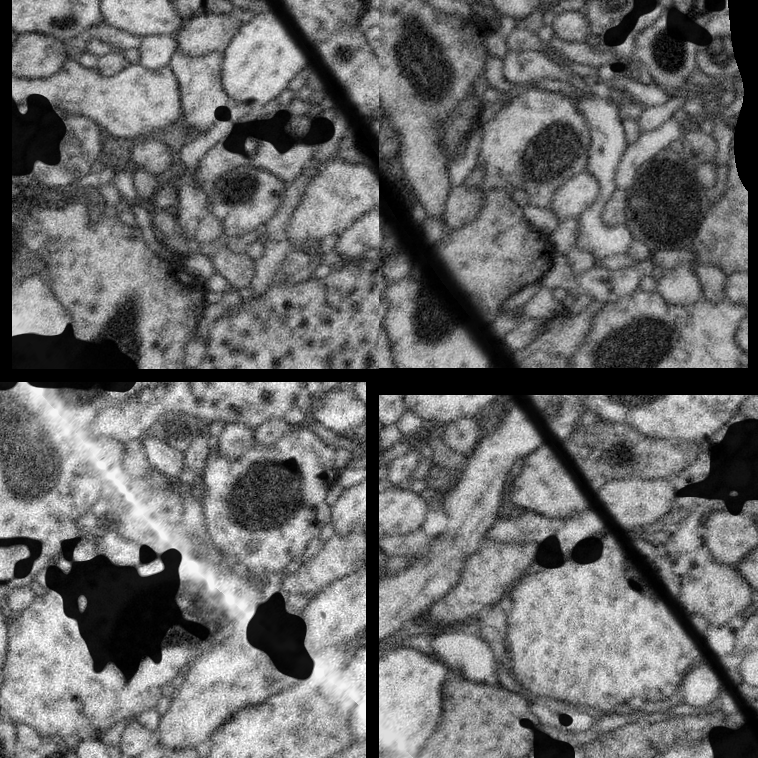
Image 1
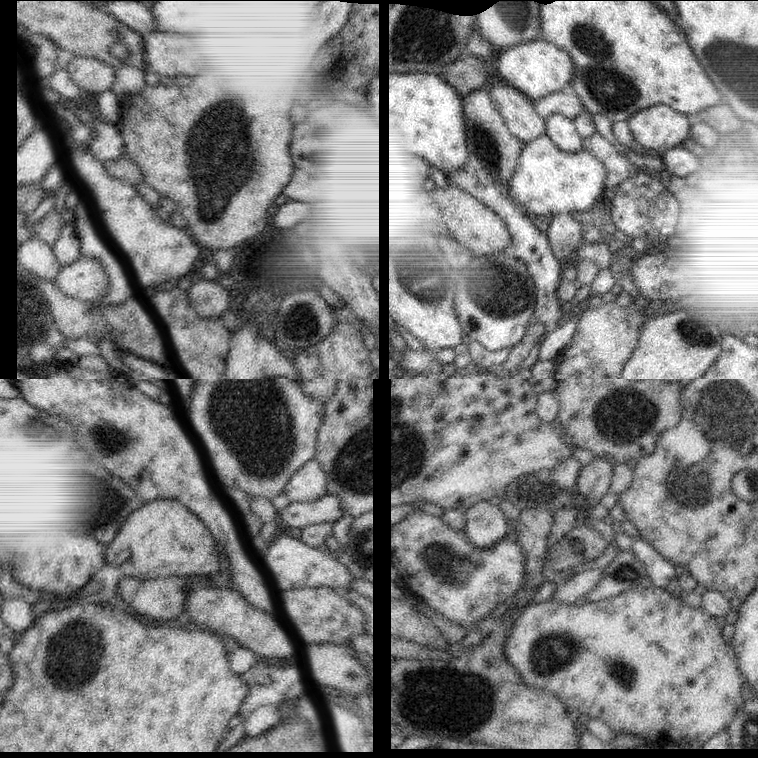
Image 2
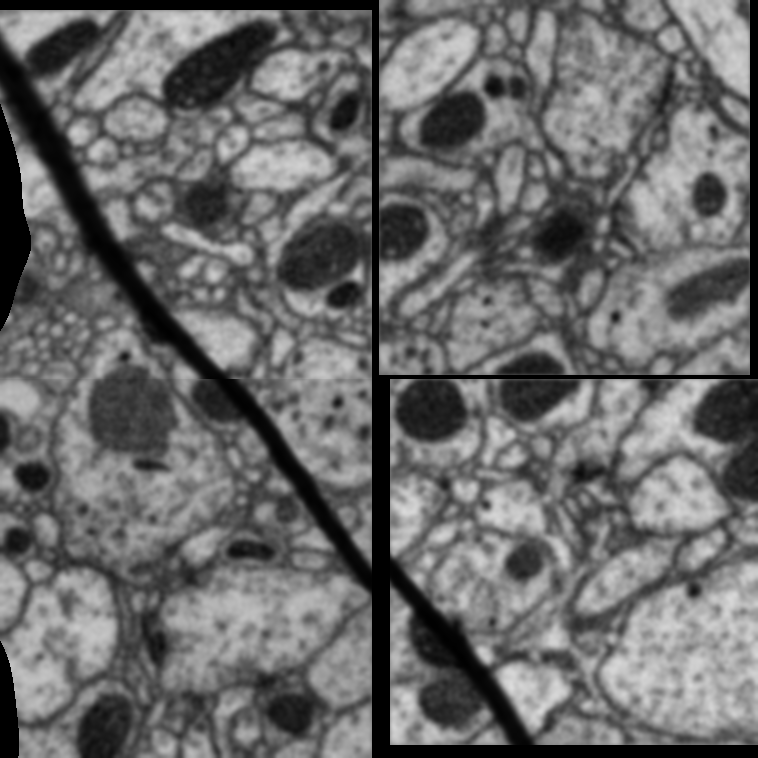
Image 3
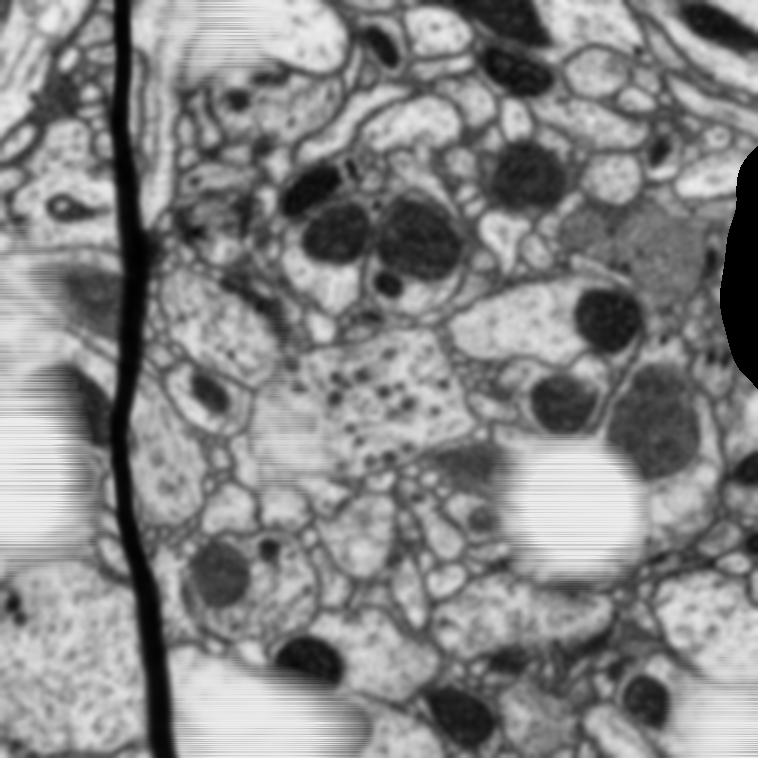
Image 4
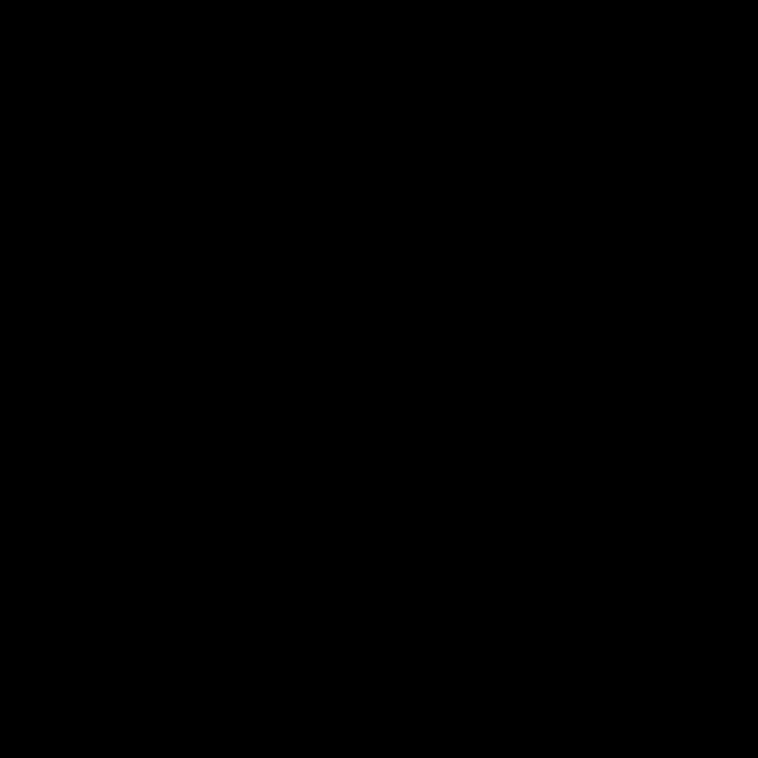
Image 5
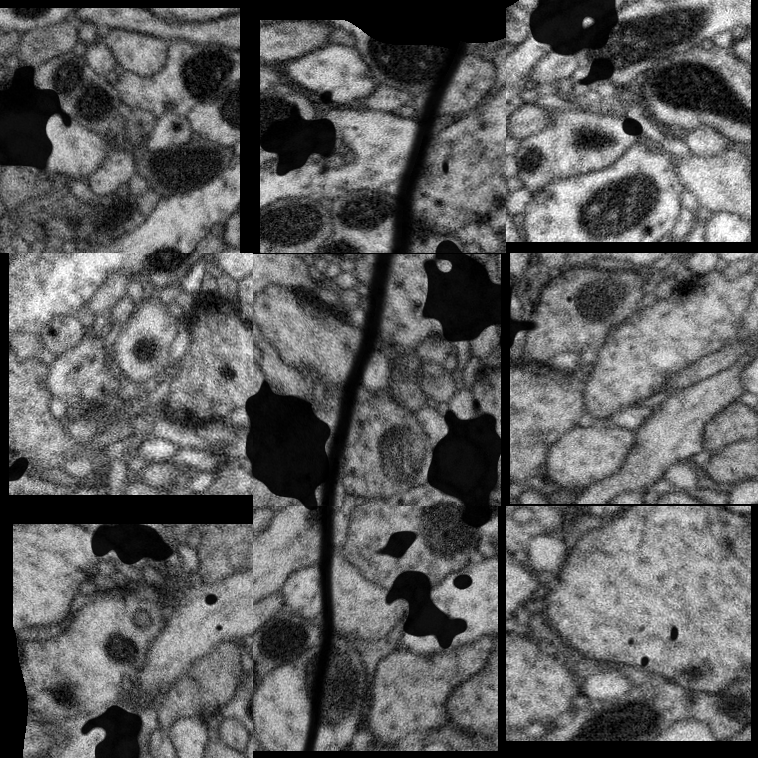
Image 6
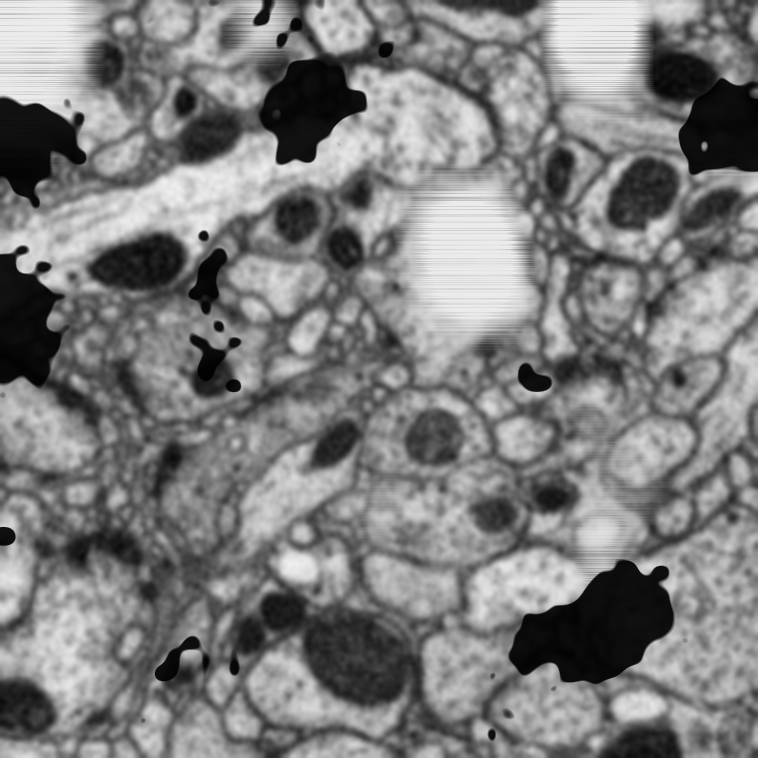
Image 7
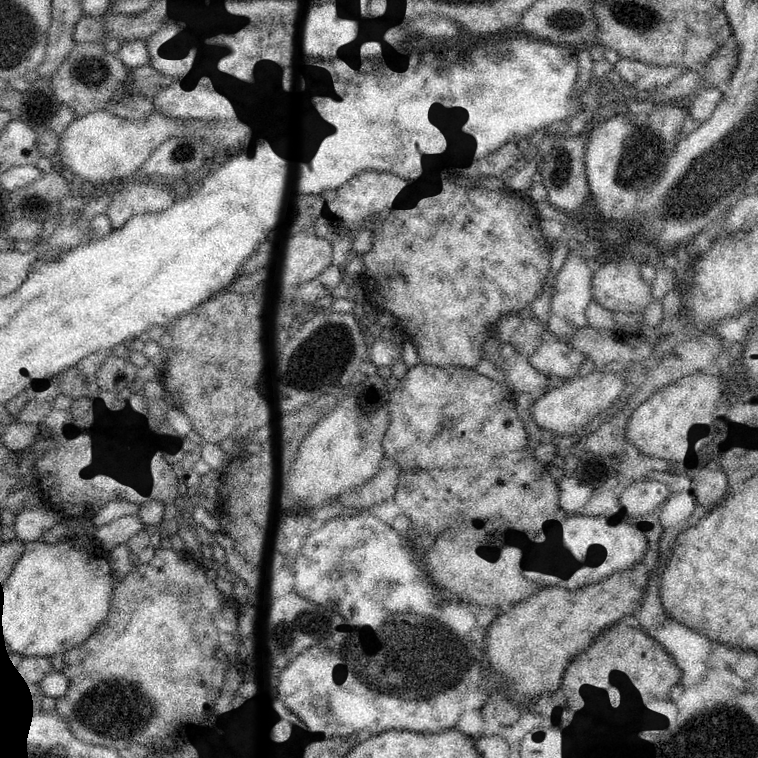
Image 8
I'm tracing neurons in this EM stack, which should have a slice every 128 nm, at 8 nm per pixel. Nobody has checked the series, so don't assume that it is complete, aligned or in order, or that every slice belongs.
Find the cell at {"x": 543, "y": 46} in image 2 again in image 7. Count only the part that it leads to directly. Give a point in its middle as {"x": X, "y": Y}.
{"x": 339, "y": 24}

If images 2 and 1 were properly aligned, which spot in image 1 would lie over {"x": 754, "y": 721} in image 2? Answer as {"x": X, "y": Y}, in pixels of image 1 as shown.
{"x": 2, "y": 713}

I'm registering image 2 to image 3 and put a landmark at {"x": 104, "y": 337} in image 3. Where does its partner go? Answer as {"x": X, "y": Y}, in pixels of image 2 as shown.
{"x": 747, "y": 352}

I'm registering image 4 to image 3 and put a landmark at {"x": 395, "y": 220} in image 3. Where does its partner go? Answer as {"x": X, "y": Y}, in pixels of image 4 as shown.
{"x": 337, "y": 225}

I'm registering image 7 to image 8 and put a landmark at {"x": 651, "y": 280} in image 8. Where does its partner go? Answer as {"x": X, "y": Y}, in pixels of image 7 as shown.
{"x": 635, "y": 303}

